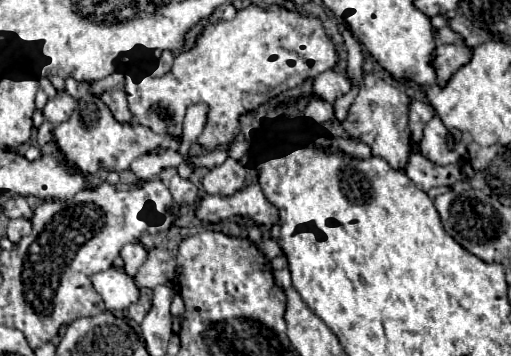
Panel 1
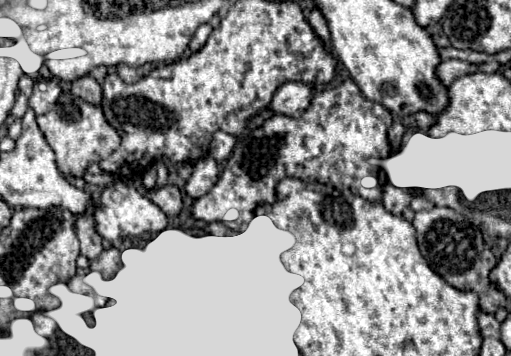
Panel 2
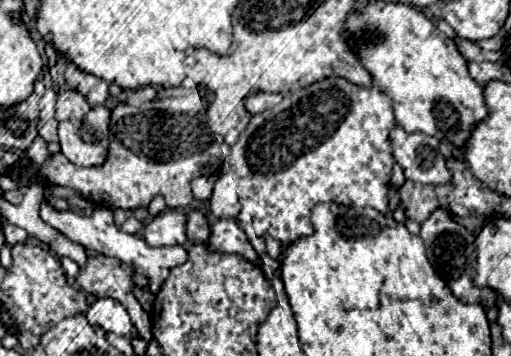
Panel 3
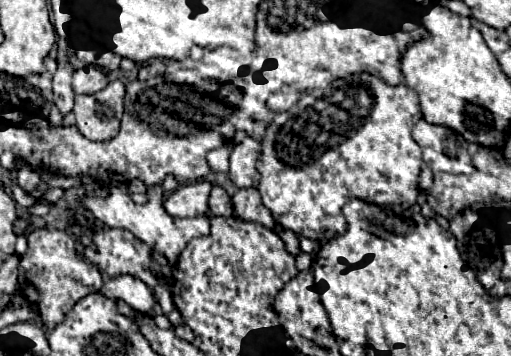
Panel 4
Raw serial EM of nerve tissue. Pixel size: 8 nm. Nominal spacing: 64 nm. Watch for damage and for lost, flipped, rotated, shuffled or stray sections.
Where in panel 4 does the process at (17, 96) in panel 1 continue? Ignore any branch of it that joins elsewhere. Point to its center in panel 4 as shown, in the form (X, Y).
(29, 35)

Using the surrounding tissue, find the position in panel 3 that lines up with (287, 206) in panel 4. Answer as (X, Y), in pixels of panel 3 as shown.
(259, 210)

